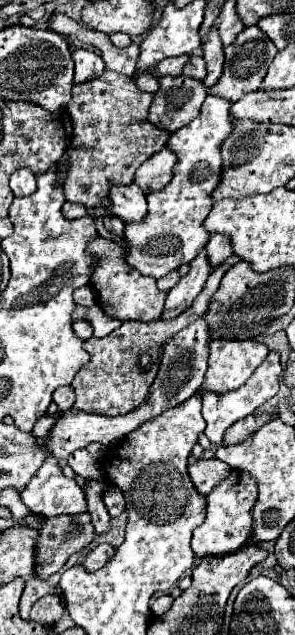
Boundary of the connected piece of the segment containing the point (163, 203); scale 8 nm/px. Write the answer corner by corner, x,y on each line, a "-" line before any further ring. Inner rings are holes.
207,96
199,116
171,134
167,146
175,150
179,158
177,168
173,170
173,180
165,190
147,194
149,214
143,222
125,224
125,240
129,242
127,260
143,276
153,276
159,280
165,274
177,270
181,264
191,264
209,242
211,234
203,228
201,222
211,212
211,194
219,186
223,174
221,142
233,132
229,108
231,102
225,102
225,98

